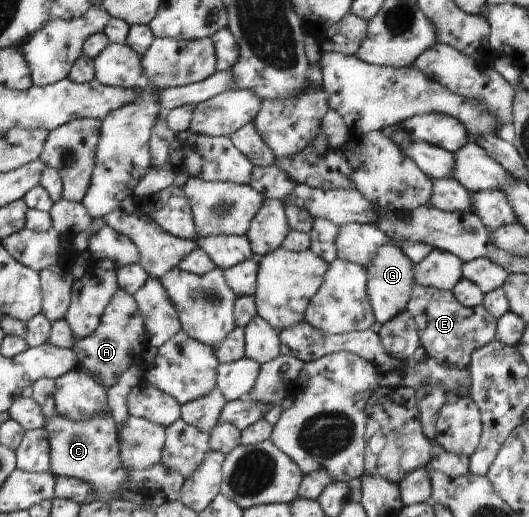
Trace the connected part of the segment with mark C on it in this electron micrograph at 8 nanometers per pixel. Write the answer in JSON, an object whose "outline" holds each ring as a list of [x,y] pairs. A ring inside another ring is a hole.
{"outline":[[[110,409],[83,420],[73,420],[56,413],[45,421],[44,428],[49,431],[52,474],[90,482],[97,491],[97,499],[112,500],[119,497],[130,472],[123,467],[119,458],[118,430]]]}

